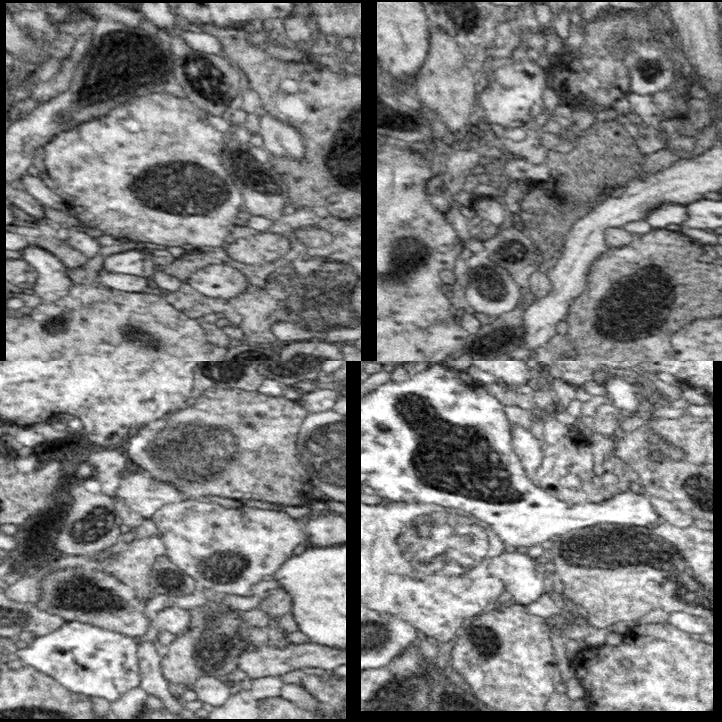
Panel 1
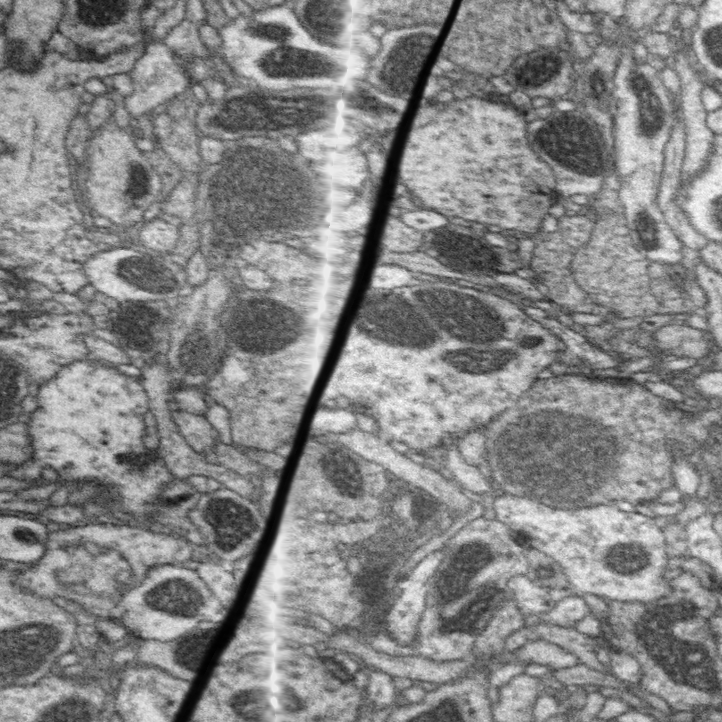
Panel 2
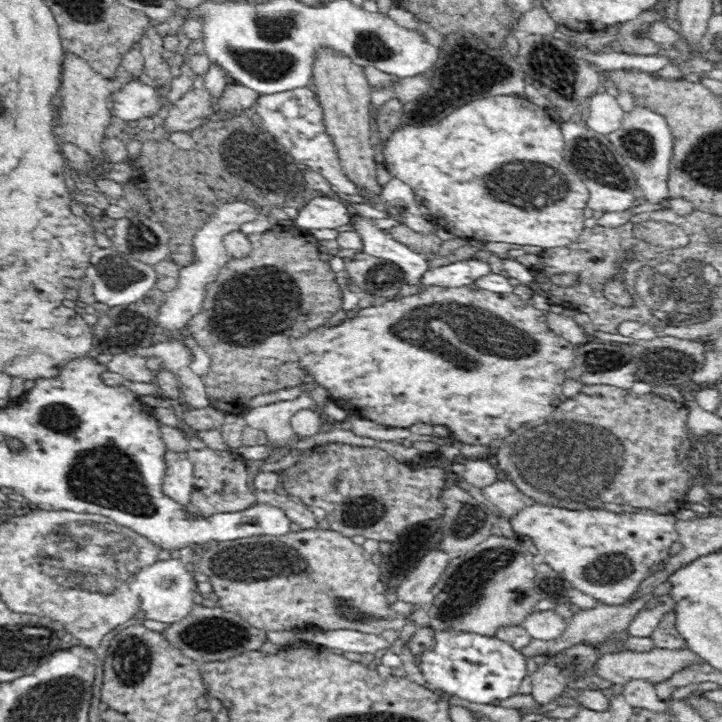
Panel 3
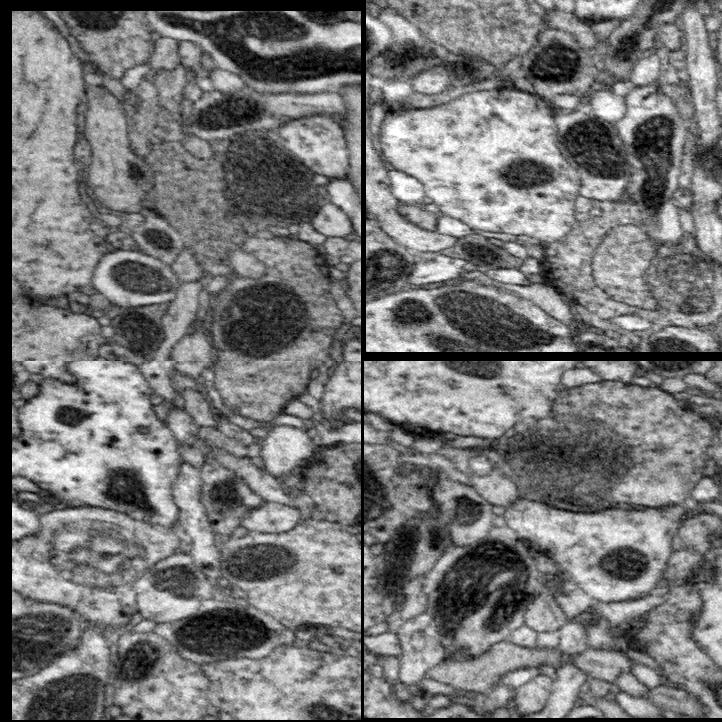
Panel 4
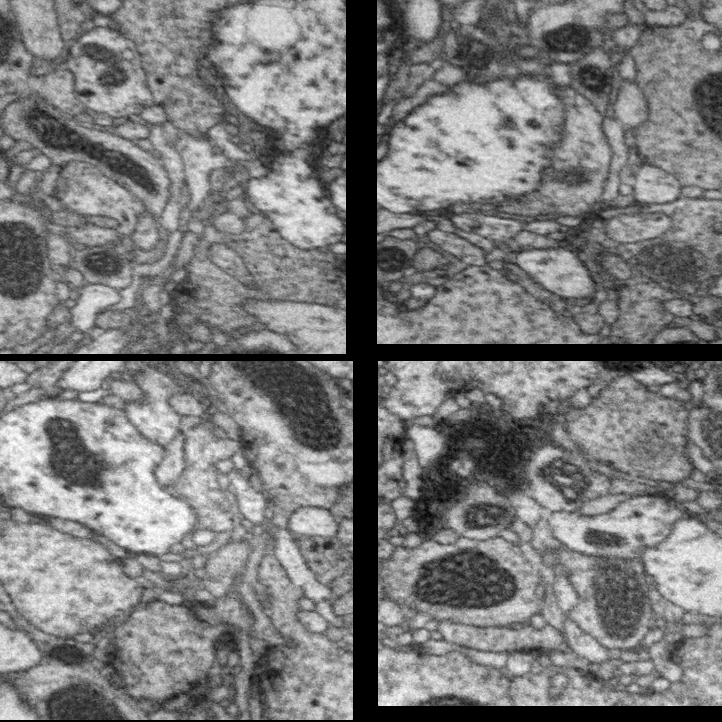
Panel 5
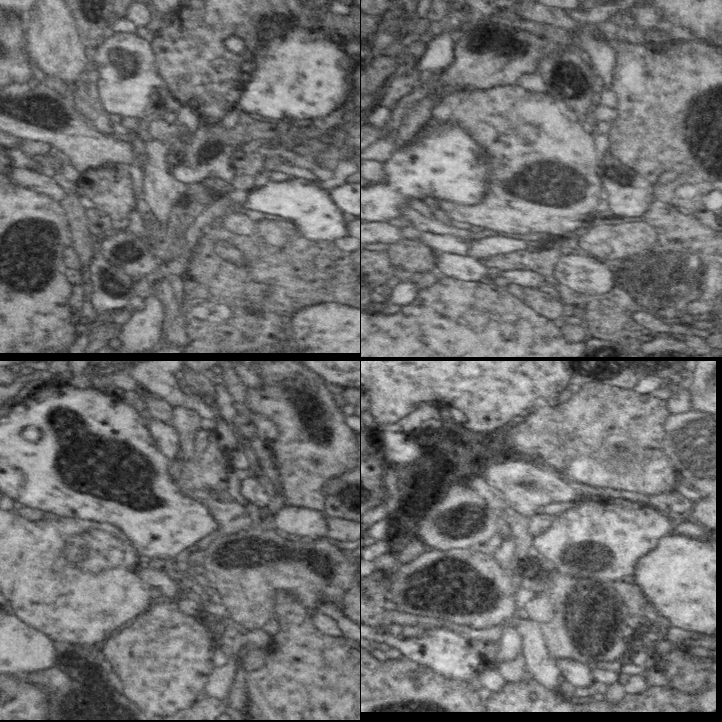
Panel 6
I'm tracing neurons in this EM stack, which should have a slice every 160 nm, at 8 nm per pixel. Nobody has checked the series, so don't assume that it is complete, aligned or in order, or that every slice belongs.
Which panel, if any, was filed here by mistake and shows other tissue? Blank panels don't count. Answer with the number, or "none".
none

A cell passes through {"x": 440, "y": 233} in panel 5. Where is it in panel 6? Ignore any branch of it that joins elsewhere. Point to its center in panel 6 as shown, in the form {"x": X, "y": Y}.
{"x": 466, "y": 268}

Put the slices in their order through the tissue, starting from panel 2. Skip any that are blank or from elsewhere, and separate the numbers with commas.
2, 4, 3, 1, 6, 5

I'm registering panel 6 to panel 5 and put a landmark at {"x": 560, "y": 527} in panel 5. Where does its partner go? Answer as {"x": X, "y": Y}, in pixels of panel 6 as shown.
{"x": 536, "y": 534}

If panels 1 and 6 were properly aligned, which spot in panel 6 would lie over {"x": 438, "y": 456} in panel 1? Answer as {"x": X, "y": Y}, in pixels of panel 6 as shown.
{"x": 85, "y": 464}

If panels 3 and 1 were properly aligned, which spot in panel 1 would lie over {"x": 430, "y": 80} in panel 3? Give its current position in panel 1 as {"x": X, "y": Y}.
{"x": 75, "y": 82}

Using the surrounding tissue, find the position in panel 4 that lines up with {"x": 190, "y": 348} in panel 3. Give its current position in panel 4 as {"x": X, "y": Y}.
{"x": 202, "y": 358}

